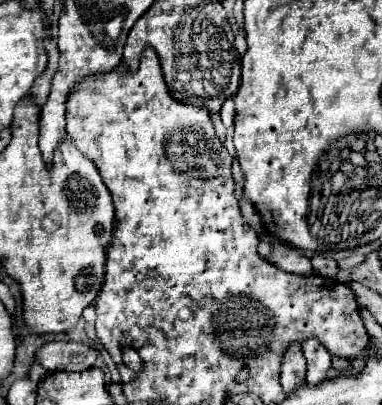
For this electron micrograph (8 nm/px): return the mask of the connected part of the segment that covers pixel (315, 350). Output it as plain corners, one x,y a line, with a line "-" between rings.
315,337
305,339
303,343
303,355
307,359
307,383
317,385
323,379
327,379
327,371
331,369
331,355

